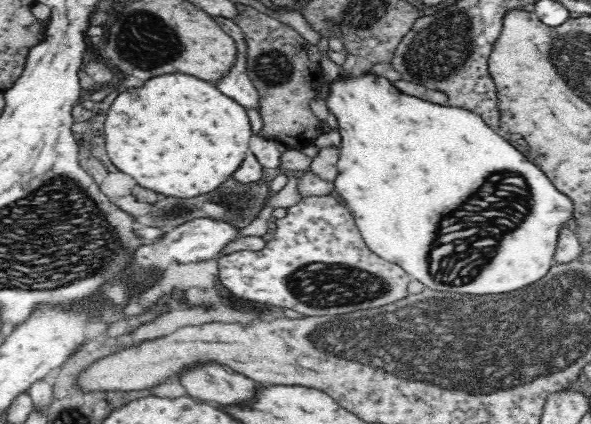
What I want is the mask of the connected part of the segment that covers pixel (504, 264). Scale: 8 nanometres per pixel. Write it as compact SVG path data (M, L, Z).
M364 74L362 78L344 78L330 84L332 94L326 102L326 108L334 118L338 118L340 134L342 134L342 146L340 146L340 158L338 158L338 178L334 182L336 192L340 192L344 204L354 214L354 220L362 232L362 238L368 244L368 250L378 254L380 258L402 266L414 280L420 280L426 288L436 292L452 292L452 294L468 294L468 296L488 296L488 294L506 294L518 288L524 288L542 276L546 276L554 268L554 254L558 246L560 230L566 226L568 220L574 218L574 202L570 202L564 194L560 194L550 180L532 164L526 160L522 152L518 152L514 146L510 146L502 136L498 136L480 116L454 108L454 106L436 106L430 102L424 102L420 98L414 98L410 94L400 92L390 80L378 78L372 74Z

